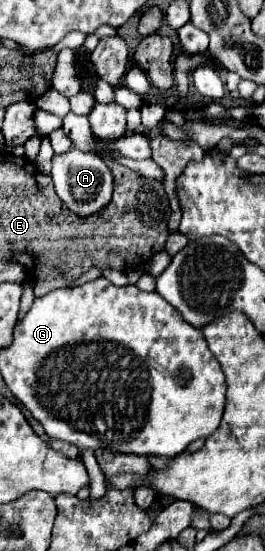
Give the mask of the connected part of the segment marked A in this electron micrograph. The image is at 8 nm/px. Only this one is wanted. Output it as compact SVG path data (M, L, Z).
M71 147L67 153L53 155L51 177L53 177L55 191L61 197L61 201L67 205L67 209L71 209L77 215L91 215L91 213L103 209L111 201L113 177L99 155L83 153L75 147Z

